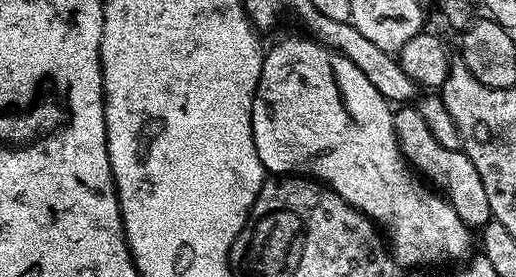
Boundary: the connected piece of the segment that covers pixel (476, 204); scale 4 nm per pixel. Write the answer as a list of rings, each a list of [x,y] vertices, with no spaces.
[[[402,104],[394,110],[394,134],[406,161],[423,179],[429,180],[445,195],[467,228],[481,228],[491,221],[488,195],[484,192],[484,183],[480,181],[480,172],[476,172],[476,164],[468,160],[462,149],[444,148],[444,144],[436,141],[428,124],[424,124],[424,118],[413,105]]]

